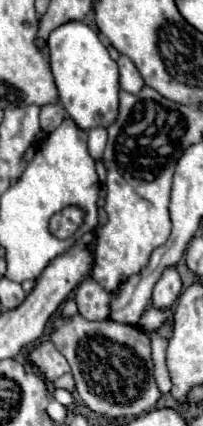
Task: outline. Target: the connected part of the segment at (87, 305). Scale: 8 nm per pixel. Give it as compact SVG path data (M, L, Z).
M86 278L76 290L78 312L86 320L106 320L110 312L110 294L92 278Z

